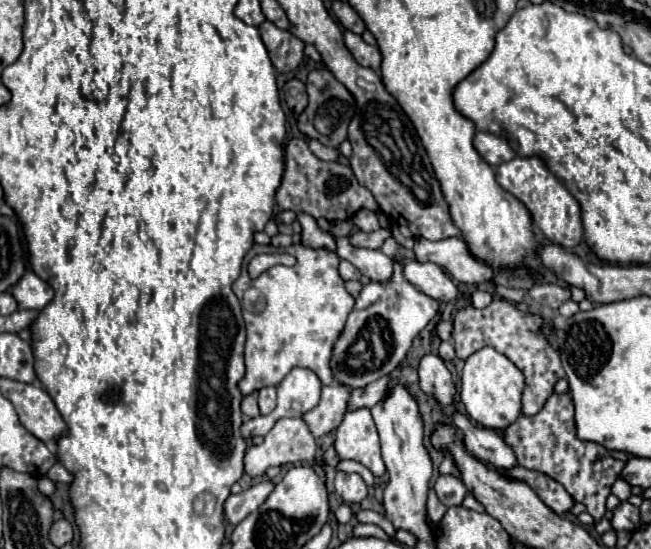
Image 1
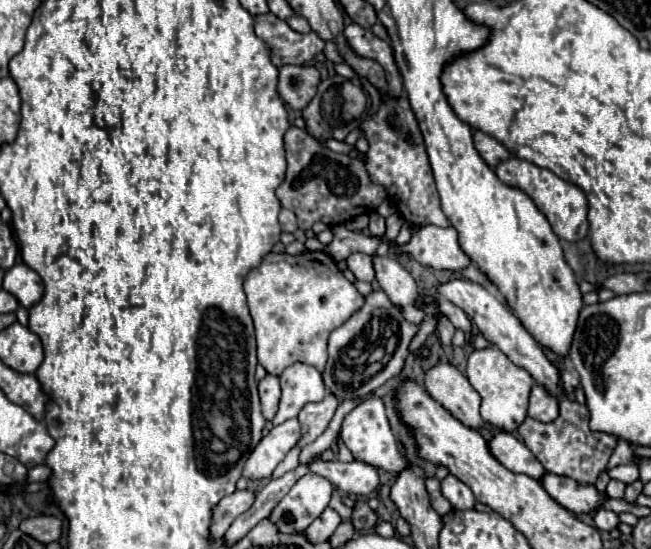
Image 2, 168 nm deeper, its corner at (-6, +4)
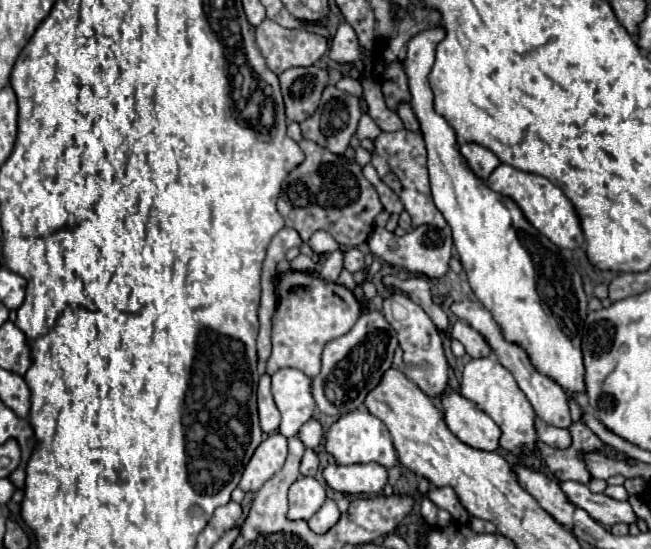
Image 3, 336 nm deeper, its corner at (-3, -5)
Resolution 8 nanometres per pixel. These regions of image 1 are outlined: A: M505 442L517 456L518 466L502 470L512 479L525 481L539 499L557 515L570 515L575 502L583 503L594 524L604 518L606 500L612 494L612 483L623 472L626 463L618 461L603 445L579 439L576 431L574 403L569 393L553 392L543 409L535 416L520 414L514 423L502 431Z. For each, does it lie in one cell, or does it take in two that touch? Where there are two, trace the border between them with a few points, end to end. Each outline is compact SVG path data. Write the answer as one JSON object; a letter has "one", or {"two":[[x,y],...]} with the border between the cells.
{"A":{"two":[[518,466],[525,466],[548,474],[575,501]]}}

